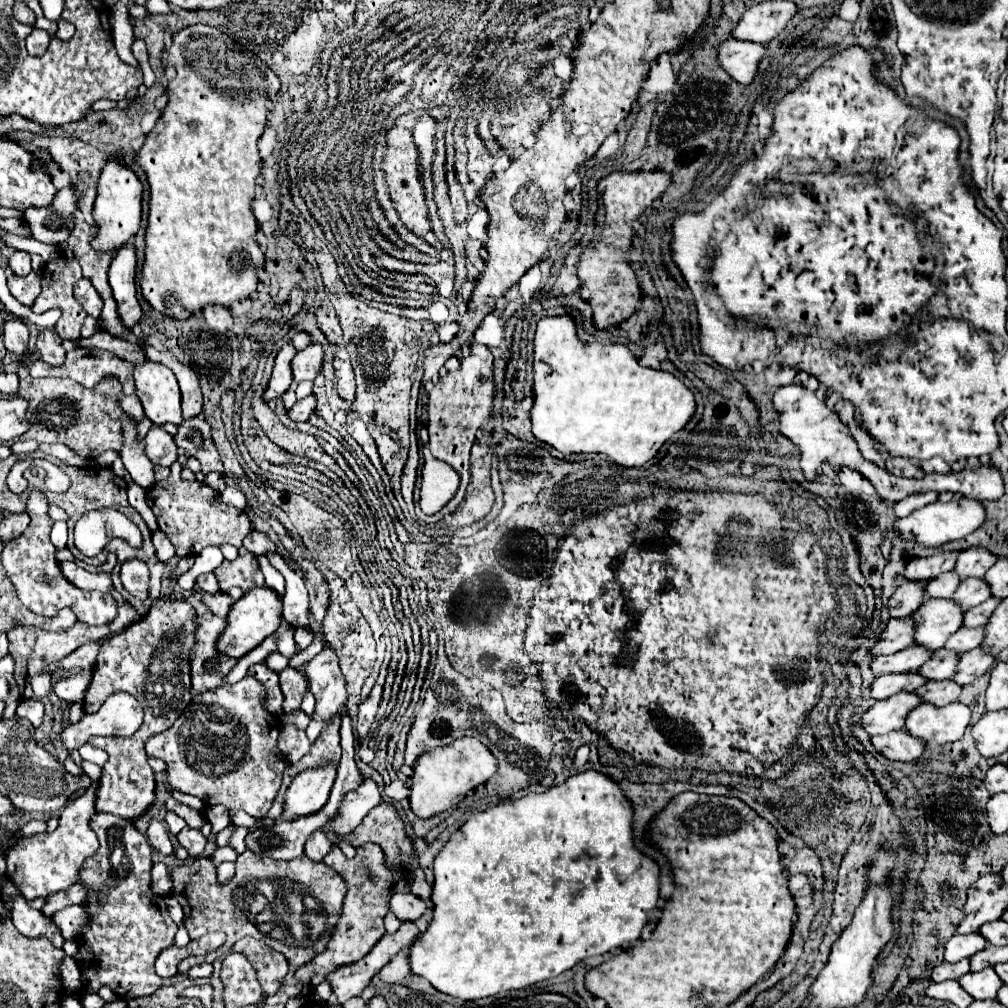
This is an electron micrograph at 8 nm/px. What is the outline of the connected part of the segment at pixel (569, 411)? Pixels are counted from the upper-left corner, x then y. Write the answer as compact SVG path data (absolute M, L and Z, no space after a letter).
M564 314L564 316L554 316L554 318L542 318L536 326L536 334L534 334L534 408L532 408L532 434L554 446L556 450L560 450L562 454L592 454L592 452L602 452L606 454L608 458L612 458L614 462L618 462L620 466L642 466L646 464L648 460L652 460L658 450L662 448L662 444L678 430L682 430L690 418L694 416L696 412L696 398L692 394L690 388L686 388L674 374L670 372L664 372L664 370L654 370L654 368L646 368L640 364L638 356L634 356L628 346L624 344L614 344L614 346L602 346L598 342L582 342L578 338L578 332L576 332L576 322L570 314Z

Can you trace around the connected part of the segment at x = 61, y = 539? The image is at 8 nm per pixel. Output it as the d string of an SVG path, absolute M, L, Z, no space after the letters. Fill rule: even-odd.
M54 522L52 532L50 532L50 540L52 540L52 544L58 550L66 548L66 540L68 540L68 526L66 526L66 522Z

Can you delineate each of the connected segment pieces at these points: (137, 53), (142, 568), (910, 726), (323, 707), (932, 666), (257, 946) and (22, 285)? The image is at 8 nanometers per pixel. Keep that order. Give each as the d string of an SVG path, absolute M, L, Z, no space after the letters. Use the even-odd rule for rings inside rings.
M142 38L134 40L132 54L134 54L134 58L138 58L138 62L144 66L144 70L148 70L148 66L146 66L146 62L148 62L148 50L146 50L146 42L142 42Z
M130 558L122 564L122 572L120 572L120 580L124 584L124 588L136 596L136 598L148 598L148 580L150 580L150 572L148 566L142 560Z
M952 702L944 708L932 708L932 704L920 704L906 718L906 730L930 744L956 742L964 736L970 724L970 708L962 702Z
M324 648L316 658L300 668L310 682L310 688L316 698L316 710L312 712L312 720L332 722L332 718L340 716L344 704L348 700L346 680L338 666L338 656L332 648Z
M942 648L918 672L922 672L922 676L928 676L932 680L944 680L956 674L958 662L960 662L960 656L956 656L956 652L946 652L946 648Z
M248 936L238 940L232 948L238 948L242 954L246 954L256 968L258 980L264 986L264 998L280 990L282 980L288 974L288 960L282 952L276 952L274 948L268 948L268 944L252 940Z
M6 272L8 278L8 288L10 294L22 302L24 306L32 306L36 296L40 294L40 274L38 272L30 272L28 276L16 276L12 272Z

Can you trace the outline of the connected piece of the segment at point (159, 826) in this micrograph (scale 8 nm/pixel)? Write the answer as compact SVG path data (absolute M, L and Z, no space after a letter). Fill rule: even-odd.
M150 818L150 826L148 826L148 842L160 850L162 854L170 854L172 852L172 842L168 838L168 830L160 820Z

